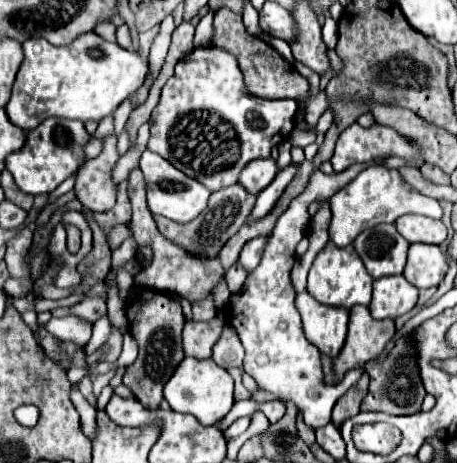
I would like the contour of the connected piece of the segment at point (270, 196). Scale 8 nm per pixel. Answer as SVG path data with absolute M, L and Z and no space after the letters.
M290 163L286 169L278 171L278 175L274 177L274 181L258 195L258 201L256 201L256 207L254 207L250 219L260 219L260 217L264 217L264 215L270 213L270 209L276 205L276 201L284 193L288 181L292 181L294 175L298 173L298 167L300 167L298 163Z

